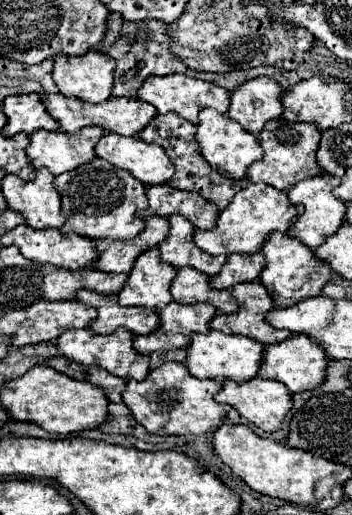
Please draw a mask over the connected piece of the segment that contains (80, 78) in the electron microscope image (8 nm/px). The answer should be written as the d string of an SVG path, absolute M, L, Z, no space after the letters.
M88 50L82 56L56 54L52 78L64 96L74 96L84 102L104 102L110 98L114 60L98 50Z

